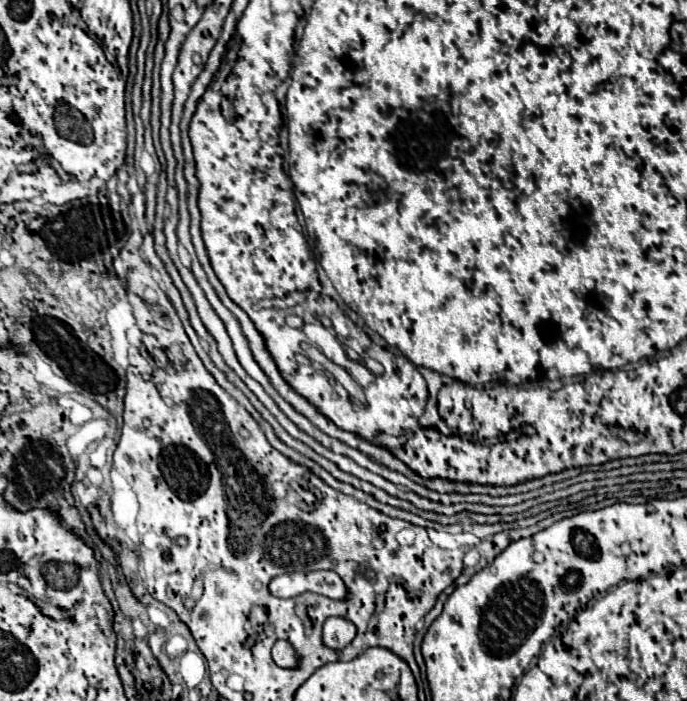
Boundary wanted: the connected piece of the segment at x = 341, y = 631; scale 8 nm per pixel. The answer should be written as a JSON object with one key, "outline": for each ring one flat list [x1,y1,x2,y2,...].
{"outline":[[329,617,329,621,325,621,323,625,323,645,327,645,329,649,343,649,345,645,349,645,355,637,355,625,347,619,341,617]]}

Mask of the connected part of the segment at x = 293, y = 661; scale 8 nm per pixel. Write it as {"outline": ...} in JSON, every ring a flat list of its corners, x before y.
{"outline":[[276,641,272,647,271,656,278,666,285,667,285,669,297,667,297,663,299,663,299,657,293,651,293,645,289,645,289,641]]}

